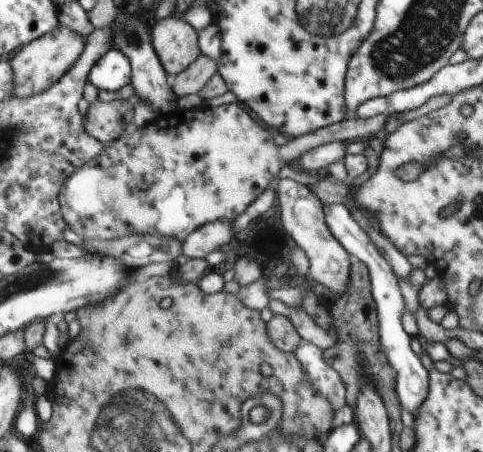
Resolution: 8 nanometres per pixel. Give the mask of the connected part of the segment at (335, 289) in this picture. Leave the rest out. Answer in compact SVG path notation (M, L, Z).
M289 178L280 179L275 192L277 203L279 203L279 221L281 221L283 229L287 231L287 235L307 256L308 272L306 277L327 287L327 291L330 293L329 297L339 298L348 286L352 258L325 225L322 203L319 198L309 187Z

